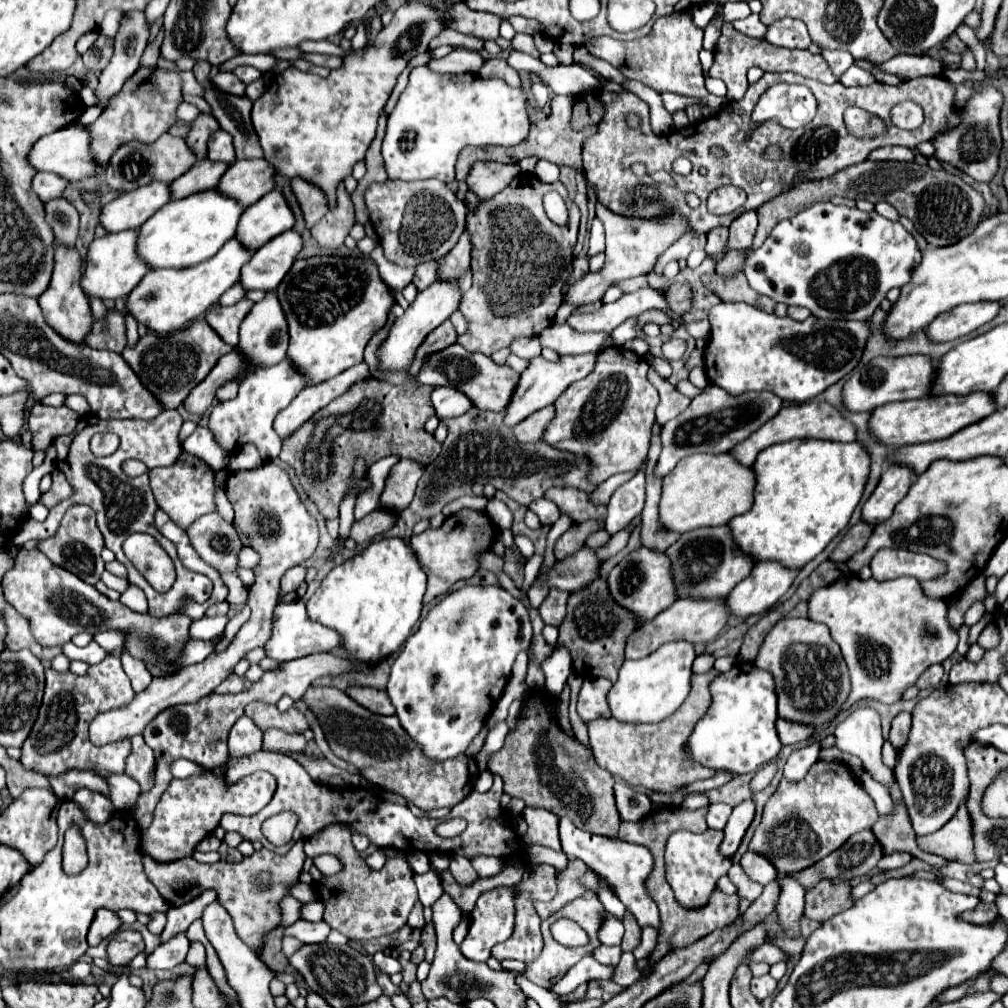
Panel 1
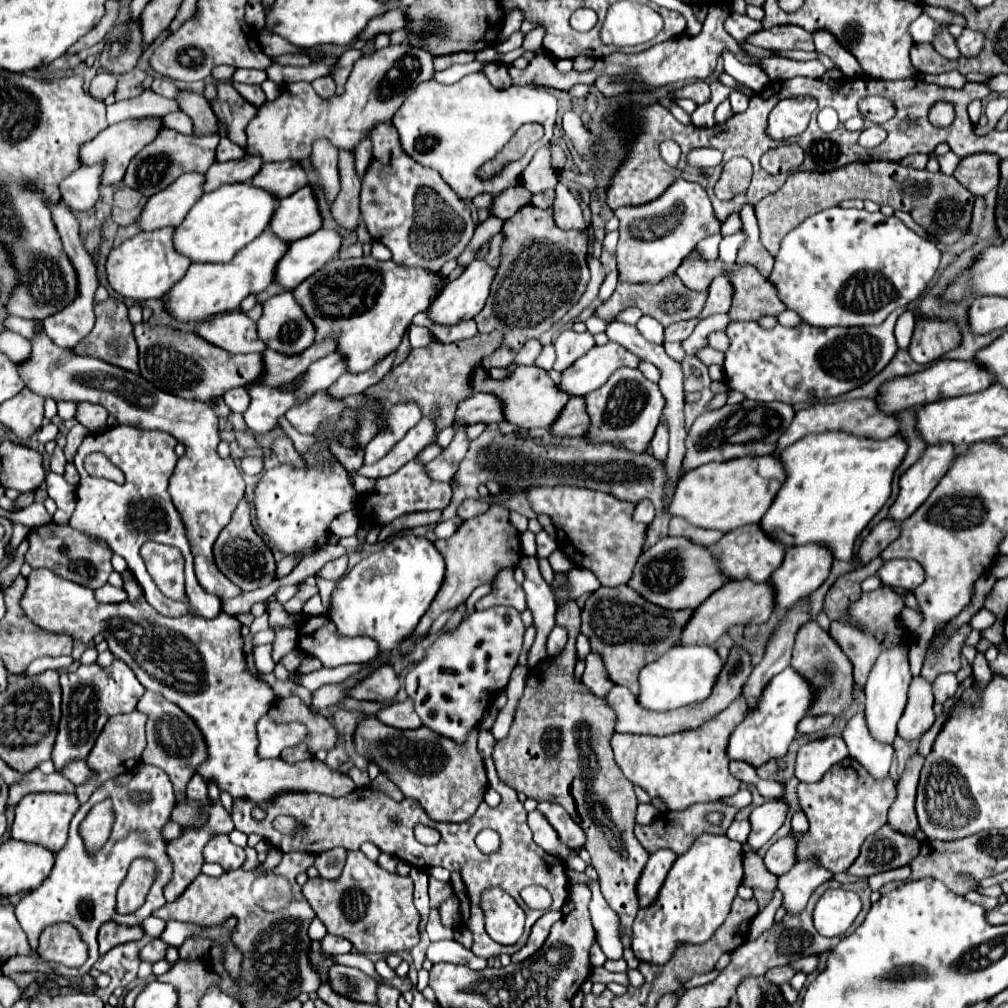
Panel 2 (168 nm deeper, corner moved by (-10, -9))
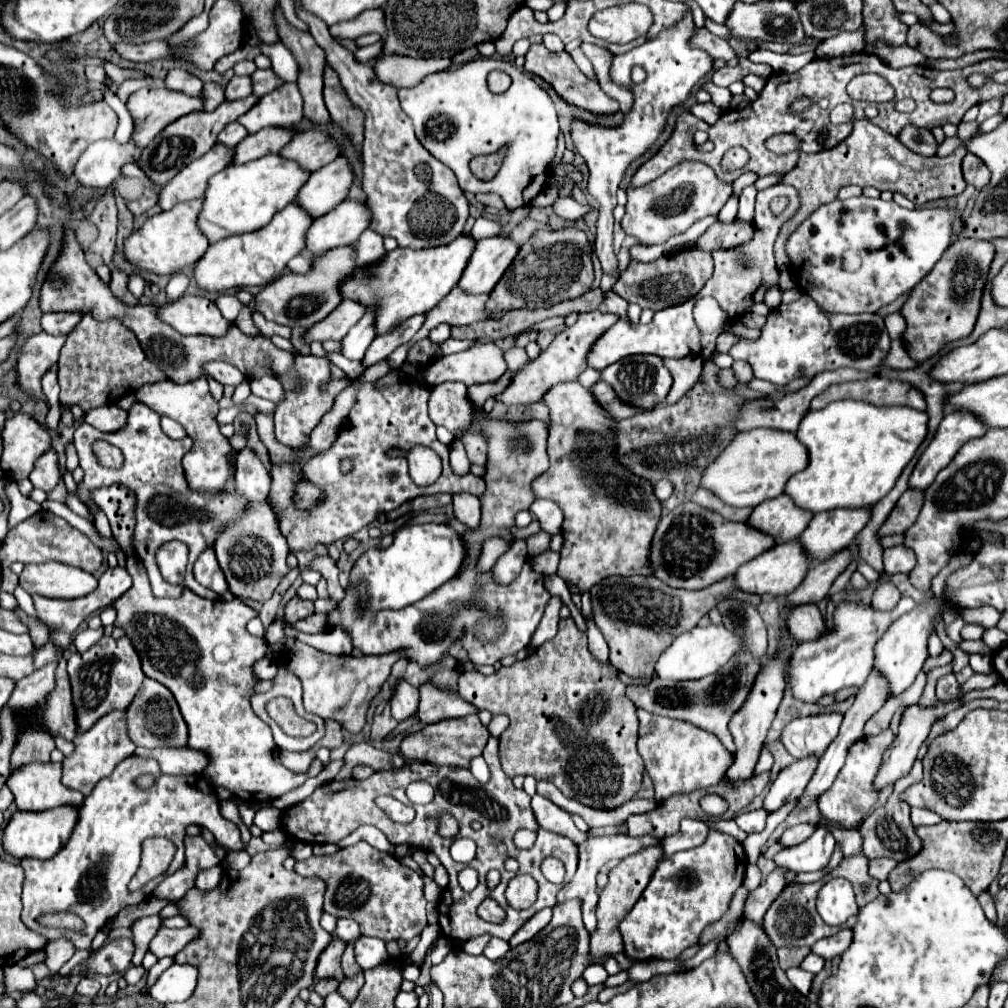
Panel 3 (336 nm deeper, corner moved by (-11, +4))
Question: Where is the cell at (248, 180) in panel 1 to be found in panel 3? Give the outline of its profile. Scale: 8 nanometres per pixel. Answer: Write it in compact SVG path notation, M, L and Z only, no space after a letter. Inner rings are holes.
M305 131L297 133L279 153L291 161L297 161L309 173L321 169L323 165L331 163L339 155L337 143L321 131Z

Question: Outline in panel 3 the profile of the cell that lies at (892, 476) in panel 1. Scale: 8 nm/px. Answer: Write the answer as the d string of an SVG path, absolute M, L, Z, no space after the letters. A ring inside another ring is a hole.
M947 413L927 445L927 449L921 453L919 463L915 465L909 487L911 489L927 489L935 475L949 465L949 461L955 457L955 453L961 449L963 443L967 443L973 437L983 437L987 427L969 413Z

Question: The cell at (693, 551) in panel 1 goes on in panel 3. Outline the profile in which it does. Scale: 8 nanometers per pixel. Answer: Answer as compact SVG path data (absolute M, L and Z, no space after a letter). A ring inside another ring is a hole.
M779 495L777 499L767 499L757 505L745 523L755 531L773 537L775 543L787 543L803 533L811 517L811 513L795 507L787 495Z

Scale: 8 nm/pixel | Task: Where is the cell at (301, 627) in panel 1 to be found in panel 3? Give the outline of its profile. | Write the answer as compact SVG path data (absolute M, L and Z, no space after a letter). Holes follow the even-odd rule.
M523 565L521 575L511 585L497 585L489 579L483 581L483 575L477 575L475 569L467 569L441 585L435 593L427 595L423 601L409 605L399 611L385 611L385 613L365 613L359 615L355 609L355 593L347 593L347 597L329 613L329 629L341 627L355 649L363 651L365 655L383 655L393 651L405 651L407 659L415 659L421 667L433 665L447 655L447 647L459 639L461 629L465 629L463 647L469 651L469 657L477 665L493 665L495 661L503 659L505 655L517 653L525 649L541 621L543 609L549 601L549 593L543 587L543 575L535 573L529 565ZM501 609L507 621L507 633L495 645L483 645L475 641L473 627L483 613L495 613Z

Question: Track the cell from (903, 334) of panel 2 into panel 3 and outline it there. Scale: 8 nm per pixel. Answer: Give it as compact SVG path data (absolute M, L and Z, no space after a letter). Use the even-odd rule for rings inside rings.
M893 313L893 315L887 315L885 317L885 325L889 329L889 337L891 339L901 339L905 329L907 329L907 323L905 323L905 317L901 313Z

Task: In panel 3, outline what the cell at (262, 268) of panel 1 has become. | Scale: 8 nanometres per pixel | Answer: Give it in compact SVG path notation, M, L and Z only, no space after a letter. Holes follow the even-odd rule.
M343 201L333 211L317 217L307 231L305 249L311 255L321 255L325 251L345 247L359 239L359 235L369 227L369 213L363 203Z

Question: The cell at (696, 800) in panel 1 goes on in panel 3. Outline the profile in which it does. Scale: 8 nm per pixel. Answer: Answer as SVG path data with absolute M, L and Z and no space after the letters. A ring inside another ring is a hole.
M763 749L761 757L759 757L757 765L755 765L753 775L761 775L763 771L769 771L769 769L771 769L771 765L773 765L773 757L771 757L771 753L769 753L769 751L765 751L765 749Z

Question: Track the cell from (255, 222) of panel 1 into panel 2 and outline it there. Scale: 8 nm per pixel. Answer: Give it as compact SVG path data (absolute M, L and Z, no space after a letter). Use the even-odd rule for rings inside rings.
M304 186L292 196L282 198L270 222L270 230L286 242L310 236L320 228L322 216L312 186Z

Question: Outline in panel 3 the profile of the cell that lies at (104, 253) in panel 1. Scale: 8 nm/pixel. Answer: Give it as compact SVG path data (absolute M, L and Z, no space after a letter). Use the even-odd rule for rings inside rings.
M203 199L185 201L185 203L175 205L169 211L161 211L149 217L141 229L133 231L125 239L125 245L123 245L125 259L133 267L147 271L147 273L155 273L155 275L173 275L173 273L179 273L183 267L191 267L195 261L199 261L199 257L209 247L205 237L195 227L195 221L201 209L201 201Z

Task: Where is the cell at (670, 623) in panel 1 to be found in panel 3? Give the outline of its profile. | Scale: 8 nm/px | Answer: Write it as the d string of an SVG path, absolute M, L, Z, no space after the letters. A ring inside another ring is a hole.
M795 541L775 545L763 555L755 557L753 561L739 567L735 577L735 587L745 593L759 593L759 595L771 595L771 597L785 597L789 595L805 577L807 573L807 555L803 553L801 545Z

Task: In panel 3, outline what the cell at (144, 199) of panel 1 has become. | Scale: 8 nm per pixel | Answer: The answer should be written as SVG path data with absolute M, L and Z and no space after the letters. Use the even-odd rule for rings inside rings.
M215 145L203 157L183 167L167 185L161 187L157 205L167 211L181 201L201 199L209 177L225 169L229 163L231 163L231 151L223 145Z

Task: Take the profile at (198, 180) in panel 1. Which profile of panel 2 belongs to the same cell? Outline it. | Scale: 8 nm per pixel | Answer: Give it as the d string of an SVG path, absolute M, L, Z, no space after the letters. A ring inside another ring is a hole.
M244 156L244 160L230 162L214 162L206 172L204 192L212 192L224 184L234 182L250 182L262 168L264 160L260 156ZM248 158L248 160L246 160Z

